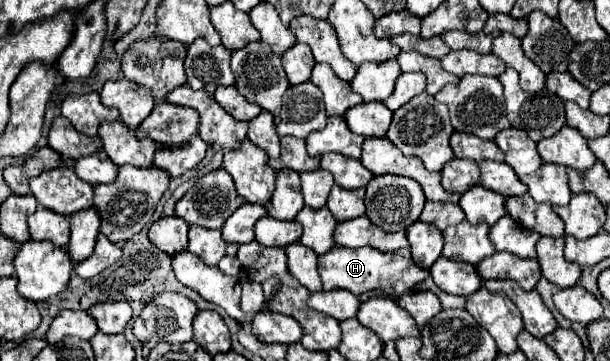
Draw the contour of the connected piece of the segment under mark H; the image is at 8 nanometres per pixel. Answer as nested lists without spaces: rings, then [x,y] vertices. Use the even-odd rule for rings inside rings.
[[[335,246],[333,250],[319,256],[319,276],[323,280],[323,290],[333,288],[345,288],[353,292],[355,296],[363,292],[375,292],[381,290],[387,296],[401,296],[421,284],[429,278],[429,270],[417,268],[417,264],[411,258],[409,248],[399,248],[393,252],[379,252],[375,248],[363,246],[363,248],[343,248]]]

